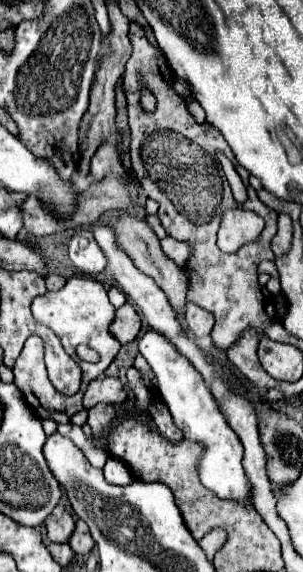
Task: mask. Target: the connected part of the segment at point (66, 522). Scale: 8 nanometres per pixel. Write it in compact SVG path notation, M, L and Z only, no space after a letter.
M62 512L62 516L48 516L44 524L50 542L68 542L74 532L74 518L68 512Z

